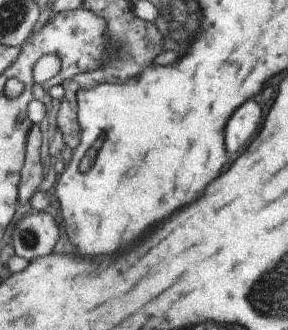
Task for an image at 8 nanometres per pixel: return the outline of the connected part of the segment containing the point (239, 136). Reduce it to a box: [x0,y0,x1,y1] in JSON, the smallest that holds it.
[225,100,263,154]

